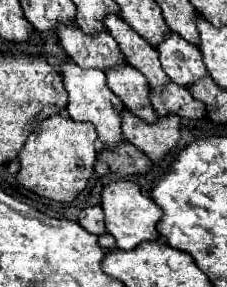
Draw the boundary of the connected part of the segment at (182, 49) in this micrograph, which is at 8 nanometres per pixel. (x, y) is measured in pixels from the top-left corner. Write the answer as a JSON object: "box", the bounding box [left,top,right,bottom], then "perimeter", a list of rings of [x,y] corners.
{"box":[158,32,208,88],"perimeter":[[[174,32],[158,46],[158,54],[164,72],[174,84],[188,88],[188,84],[196,84],[196,80],[208,76],[200,50]]]}

